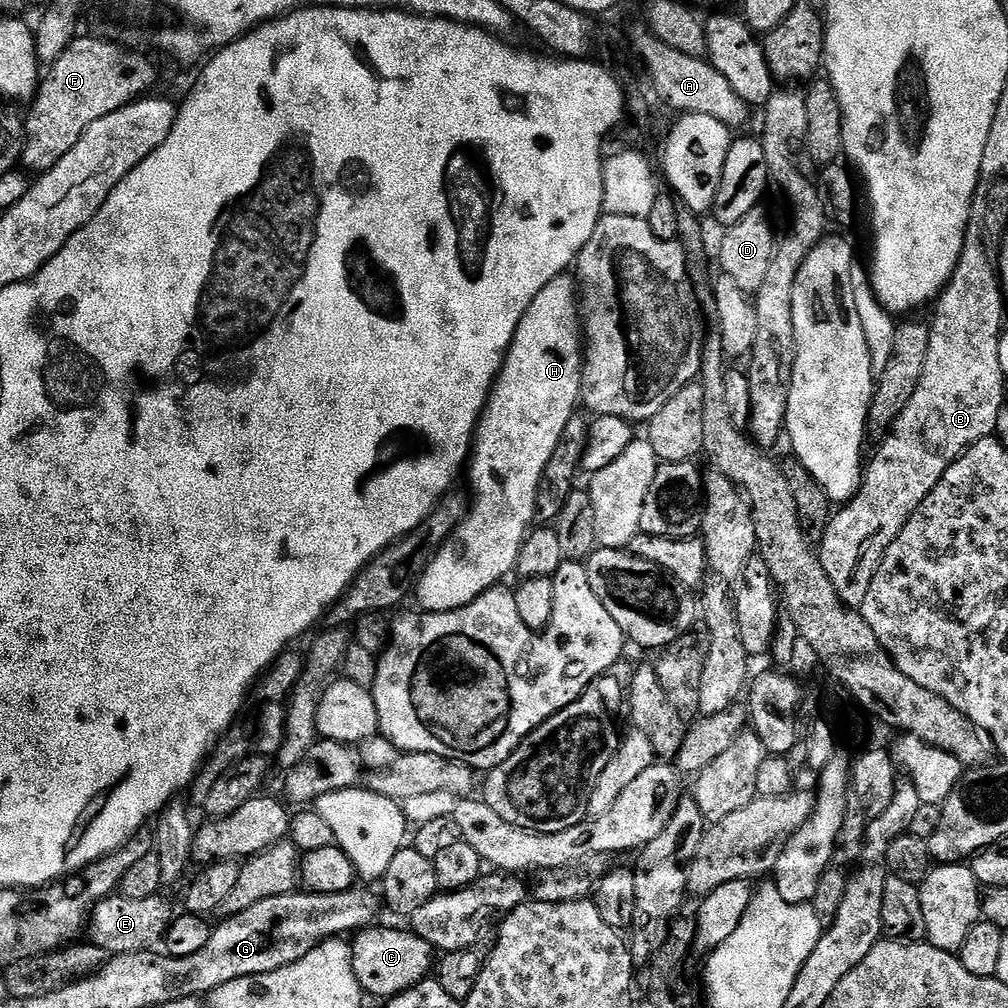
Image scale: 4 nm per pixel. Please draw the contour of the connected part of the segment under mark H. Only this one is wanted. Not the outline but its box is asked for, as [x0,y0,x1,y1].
[414,274,582,612]

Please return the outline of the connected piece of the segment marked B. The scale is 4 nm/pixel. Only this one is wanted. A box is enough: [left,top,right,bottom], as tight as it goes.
[818,218,1006,610]

